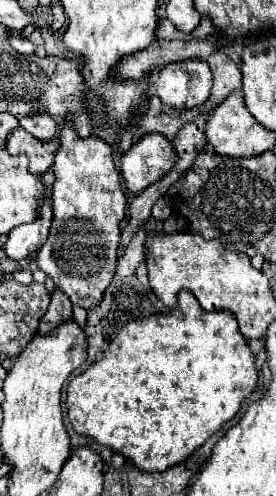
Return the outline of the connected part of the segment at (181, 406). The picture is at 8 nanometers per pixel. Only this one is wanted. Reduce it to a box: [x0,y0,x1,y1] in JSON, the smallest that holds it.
[66,291,258,473]

